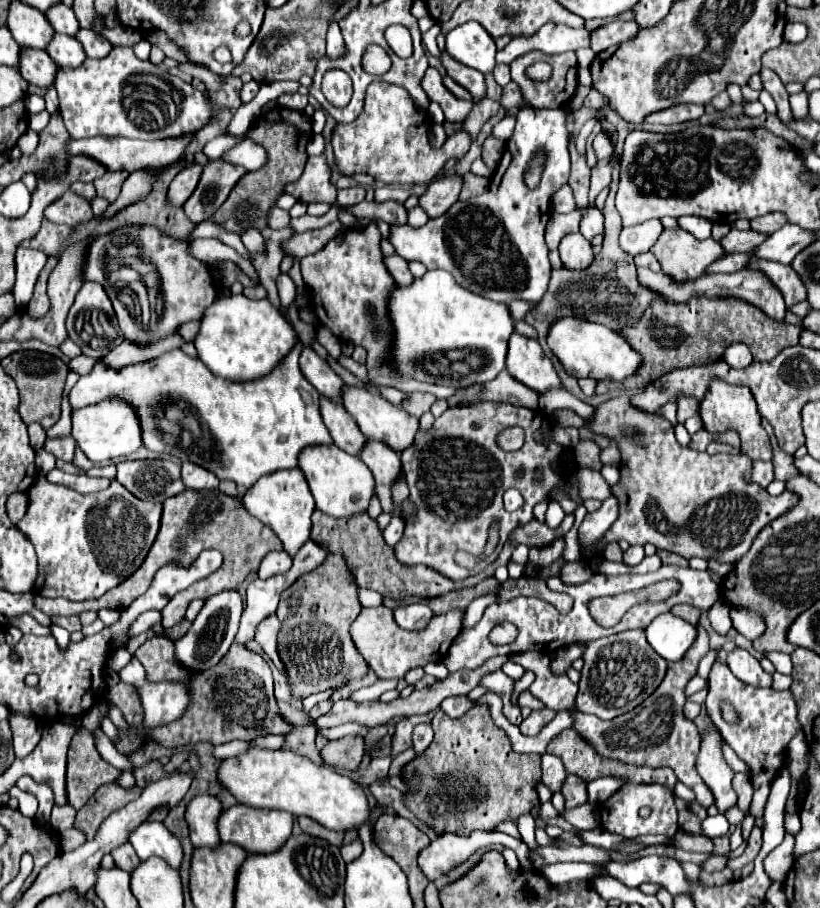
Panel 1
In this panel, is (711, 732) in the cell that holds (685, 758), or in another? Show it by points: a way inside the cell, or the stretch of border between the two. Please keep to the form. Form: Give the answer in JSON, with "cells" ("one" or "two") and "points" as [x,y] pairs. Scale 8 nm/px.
{"cells":"two","points":[[700,734],[701,745],[697,754],[696,769],[703,782],[713,793],[715,803]]}

